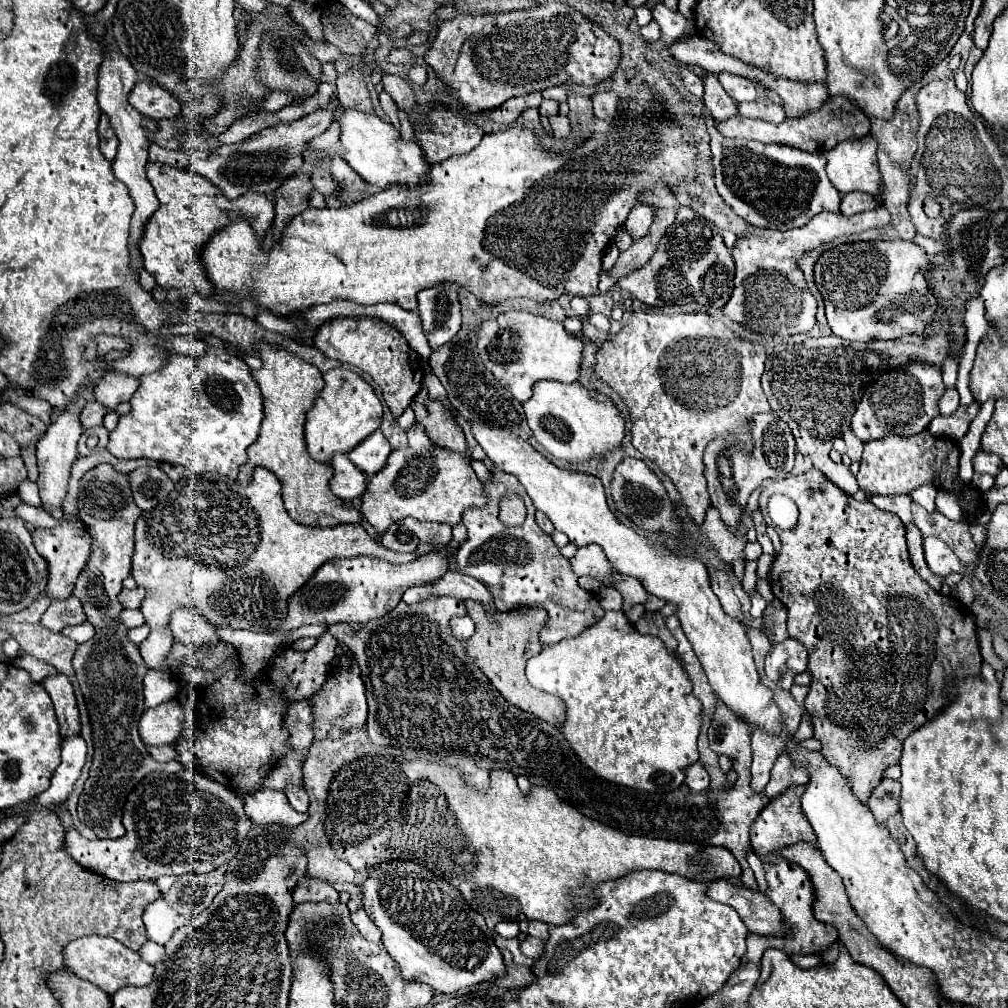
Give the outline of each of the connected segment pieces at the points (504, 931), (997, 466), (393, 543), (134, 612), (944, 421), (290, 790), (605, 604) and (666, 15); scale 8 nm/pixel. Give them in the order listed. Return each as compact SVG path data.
M502 921L502 923L498 923L496 927L494 927L494 931L496 931L496 935L500 935L500 937L504 937L504 939L512 939L512 937L518 937L518 933L520 933L520 929L518 929L518 923L506 923L506 921Z
M978 451L974 457L974 471L976 473L990 473L992 477L996 477L1002 469L1002 459L994 453L986 453L986 451Z
M396 523L390 525L390 529L382 537L382 545L398 553L412 553L418 547L418 543L420 539L412 531L406 531L402 529L402 525L396 525Z
M123 609L118 619L128 629L136 628L144 624L145 619L139 609Z
M974 401L968 407L960 405L958 411L949 417L939 415L932 420L928 431L936 437L948 437L948 439L960 441L967 433L970 421L978 414L980 406L977 401Z
M288 785L288 787L286 787L286 797L288 797L290 805L292 805L296 811L300 811L300 813L306 813L306 811L308 811L310 797L308 797L304 785L298 785L298 787L296 787L296 785Z
M602 585L600 591L598 591L598 601L600 601L604 611L608 611L608 609L612 609L612 611L622 609L622 595L614 587L604 587Z
M658 3L652 9L652 15L658 21L664 37L670 39L670 41L678 41L678 39L682 39L682 37L686 37L686 35L692 33L694 21L688 19L688 17L684 17L682 13L676 13L676 11L668 9L664 3Z

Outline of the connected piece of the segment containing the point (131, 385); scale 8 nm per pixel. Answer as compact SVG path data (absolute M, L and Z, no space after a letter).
M106 371L100 377L100 381L94 389L94 395L96 395L96 401L104 403L110 411L114 411L118 403L130 401L130 397L138 389L138 385L140 385L138 377L118 373L118 371Z

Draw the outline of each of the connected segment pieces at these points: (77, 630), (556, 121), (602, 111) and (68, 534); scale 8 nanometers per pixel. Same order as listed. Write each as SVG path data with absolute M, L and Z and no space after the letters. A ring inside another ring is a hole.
M87 621L76 626L66 627L66 629L62 631L62 635L70 637L70 639L76 639L78 644L88 641L94 636L94 634L94 627Z
M552 115L550 119L550 125L552 125L552 129L554 129L554 135L556 135L556 139L560 139L560 141L564 141L566 137L568 137L568 133L570 133L570 123L568 123L568 117L564 117L564 115Z
M602 91L602 93L596 93L592 97L592 103L594 103L594 115L600 117L600 119L606 119L610 121L616 113L616 93L614 91Z
M76 517L70 519L62 519L60 525L52 527L52 529L34 529L32 533L34 537L34 545L36 549L46 557L46 561L50 561L50 585L46 587L46 593L54 595L54 599L66 599L72 589L74 589L74 581L78 577L78 573L82 571L82 565L86 565L88 557L90 557L90 535L84 527L84 523Z

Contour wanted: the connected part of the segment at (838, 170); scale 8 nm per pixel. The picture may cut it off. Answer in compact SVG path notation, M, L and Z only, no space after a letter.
M872 135L850 139L850 141L842 141L834 149L830 149L826 153L826 159L828 159L826 173L828 173L828 179L832 181L832 185L840 193L850 193L850 191L864 191L868 195L882 193L884 185L882 185L882 175L878 171L876 149L878 149L878 141Z

